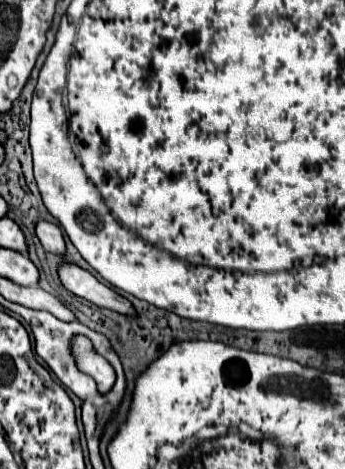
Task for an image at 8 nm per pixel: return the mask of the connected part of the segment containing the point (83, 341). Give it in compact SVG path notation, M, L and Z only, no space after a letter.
M77 336L73 340L73 352L77 356L77 366L81 368L81 372L89 374L97 382L97 390L101 394L107 394L115 384L115 372L111 364L97 352L93 352L91 342L85 336Z

